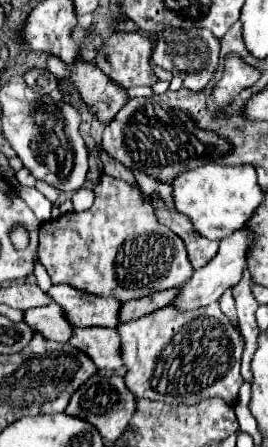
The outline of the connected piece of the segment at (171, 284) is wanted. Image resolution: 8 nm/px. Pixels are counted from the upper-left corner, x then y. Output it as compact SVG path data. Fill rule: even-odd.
M102 174L98 178L98 184L94 186L94 204L90 210L80 214L62 214L60 218L42 224L38 256L52 282L68 284L80 292L94 296L112 296L120 302L144 298L160 290L180 288L194 274L188 254L184 252L184 242L170 228L164 228L156 220L152 206L140 194L140 190L130 182L112 178L108 174Z

